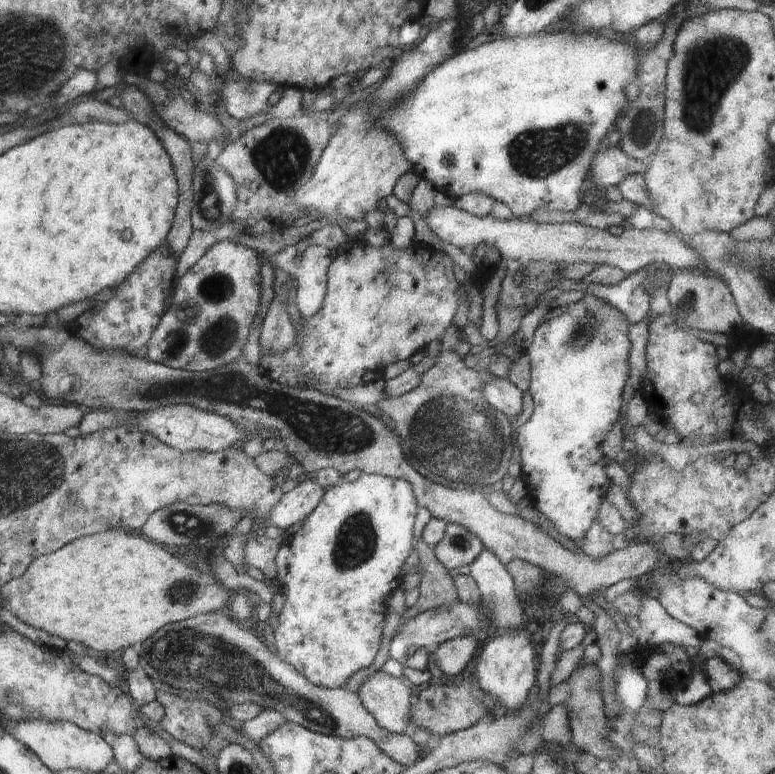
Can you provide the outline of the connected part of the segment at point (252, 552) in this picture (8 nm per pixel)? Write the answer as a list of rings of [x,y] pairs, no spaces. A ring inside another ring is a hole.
[[[263,532],[249,535],[244,549],[244,564],[237,567],[239,573],[245,573],[250,566],[257,568],[266,579],[277,576],[276,556],[279,549],[285,544],[286,538],[270,539]]]

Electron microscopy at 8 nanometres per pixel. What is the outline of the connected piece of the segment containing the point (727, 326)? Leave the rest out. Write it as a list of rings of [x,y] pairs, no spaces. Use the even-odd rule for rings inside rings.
[[[690,271],[676,272],[670,285],[667,286],[667,299],[672,306],[674,318],[679,321],[677,328],[683,329],[686,332],[689,330],[701,330],[711,332],[712,334],[730,334],[732,328],[734,329],[738,324],[743,323],[743,319],[740,317],[729,286],[720,276],[711,273],[695,273]]]

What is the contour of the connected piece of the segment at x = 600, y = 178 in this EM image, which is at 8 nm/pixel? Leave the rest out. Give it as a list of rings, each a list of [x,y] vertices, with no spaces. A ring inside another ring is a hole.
[[[604,143],[594,156],[589,174],[598,189],[604,190],[610,184],[620,184],[630,174],[646,172],[647,161],[638,162],[624,154],[619,146],[609,146]]]

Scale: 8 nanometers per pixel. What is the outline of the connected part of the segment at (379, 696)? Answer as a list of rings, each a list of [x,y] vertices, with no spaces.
[[[378,671],[363,680],[358,696],[378,726],[390,734],[409,733],[408,714],[413,698],[407,679],[393,678]]]

